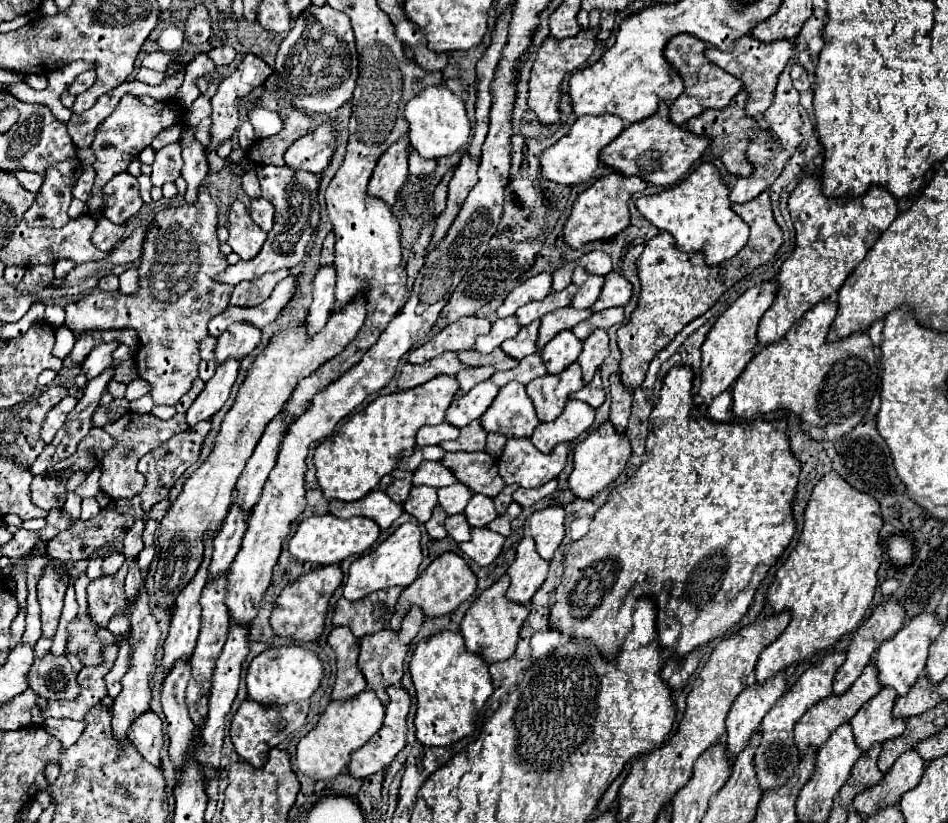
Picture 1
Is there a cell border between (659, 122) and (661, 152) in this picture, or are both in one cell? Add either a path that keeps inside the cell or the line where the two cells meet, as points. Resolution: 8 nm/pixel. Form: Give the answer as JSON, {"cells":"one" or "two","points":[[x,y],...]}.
{"cells":"one","points":[[665,136]]}

